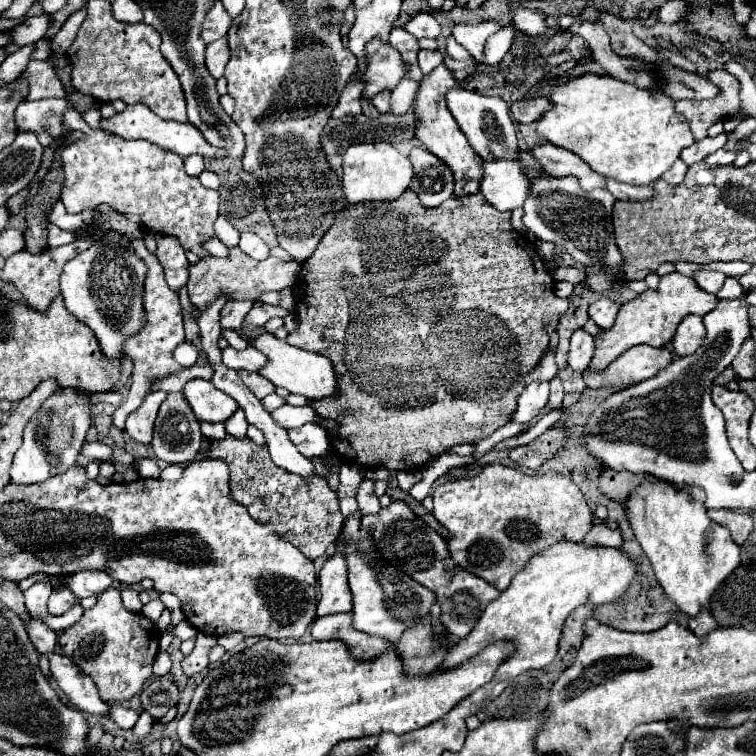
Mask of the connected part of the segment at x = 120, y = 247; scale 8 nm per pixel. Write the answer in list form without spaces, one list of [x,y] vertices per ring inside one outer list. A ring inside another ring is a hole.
[[[106,230],[104,240],[98,240],[64,266],[60,286],[66,308],[78,322],[92,328],[108,360],[124,362],[124,340],[140,332],[148,322],[142,302],[146,270],[146,264],[132,252],[130,236],[118,230]]]

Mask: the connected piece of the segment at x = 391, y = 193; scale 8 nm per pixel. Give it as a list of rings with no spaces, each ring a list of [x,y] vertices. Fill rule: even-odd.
[[[364,142],[352,144],[344,152],[342,162],[342,188],[348,204],[368,200],[396,200],[404,190],[410,188],[412,164],[388,142]]]

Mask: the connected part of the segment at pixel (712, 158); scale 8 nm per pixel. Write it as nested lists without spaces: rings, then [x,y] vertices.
[[[736,146],[734,150],[730,150],[730,152],[726,152],[726,150],[718,150],[718,152],[712,152],[712,154],[708,154],[706,158],[704,158],[704,162],[708,162],[710,166],[720,166],[720,164],[730,164],[734,158],[736,158],[736,152],[738,152],[740,148]]]

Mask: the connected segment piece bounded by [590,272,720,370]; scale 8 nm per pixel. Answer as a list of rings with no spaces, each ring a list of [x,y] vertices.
[[[680,272],[666,274],[660,278],[660,284],[656,290],[648,288],[642,294],[638,294],[634,300],[622,304],[614,326],[604,336],[596,338],[596,352],[594,352],[590,366],[600,370],[600,368],[608,366],[618,354],[622,354],[624,350],[628,350],[630,346],[636,346],[636,344],[650,344],[654,348],[662,348],[672,340],[676,326],[682,322],[684,316],[688,316],[688,314],[704,316],[706,312],[714,310],[714,306],[718,302],[720,300],[714,294],[704,292],[692,278],[686,278]]]

